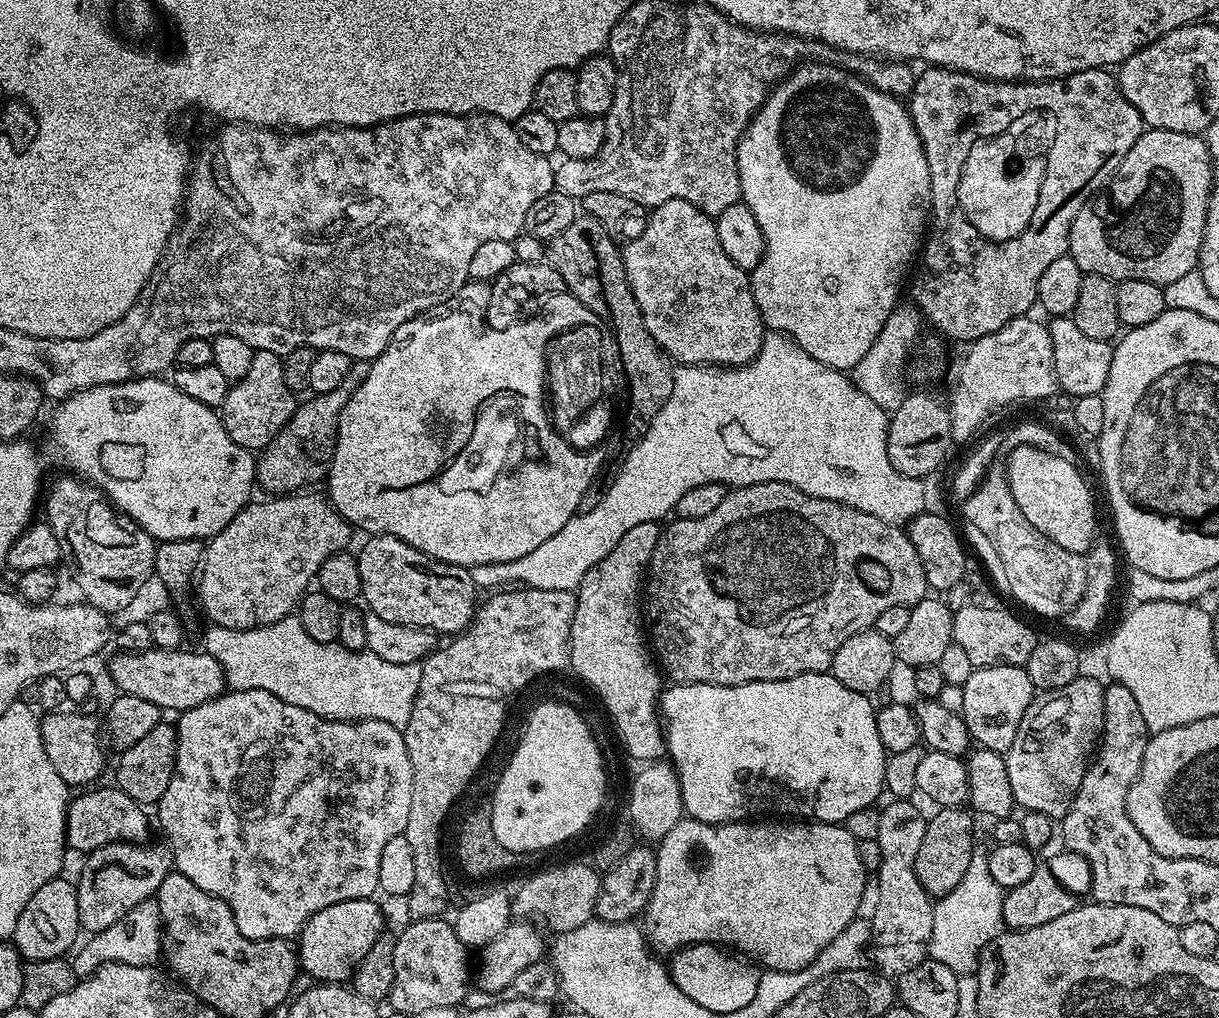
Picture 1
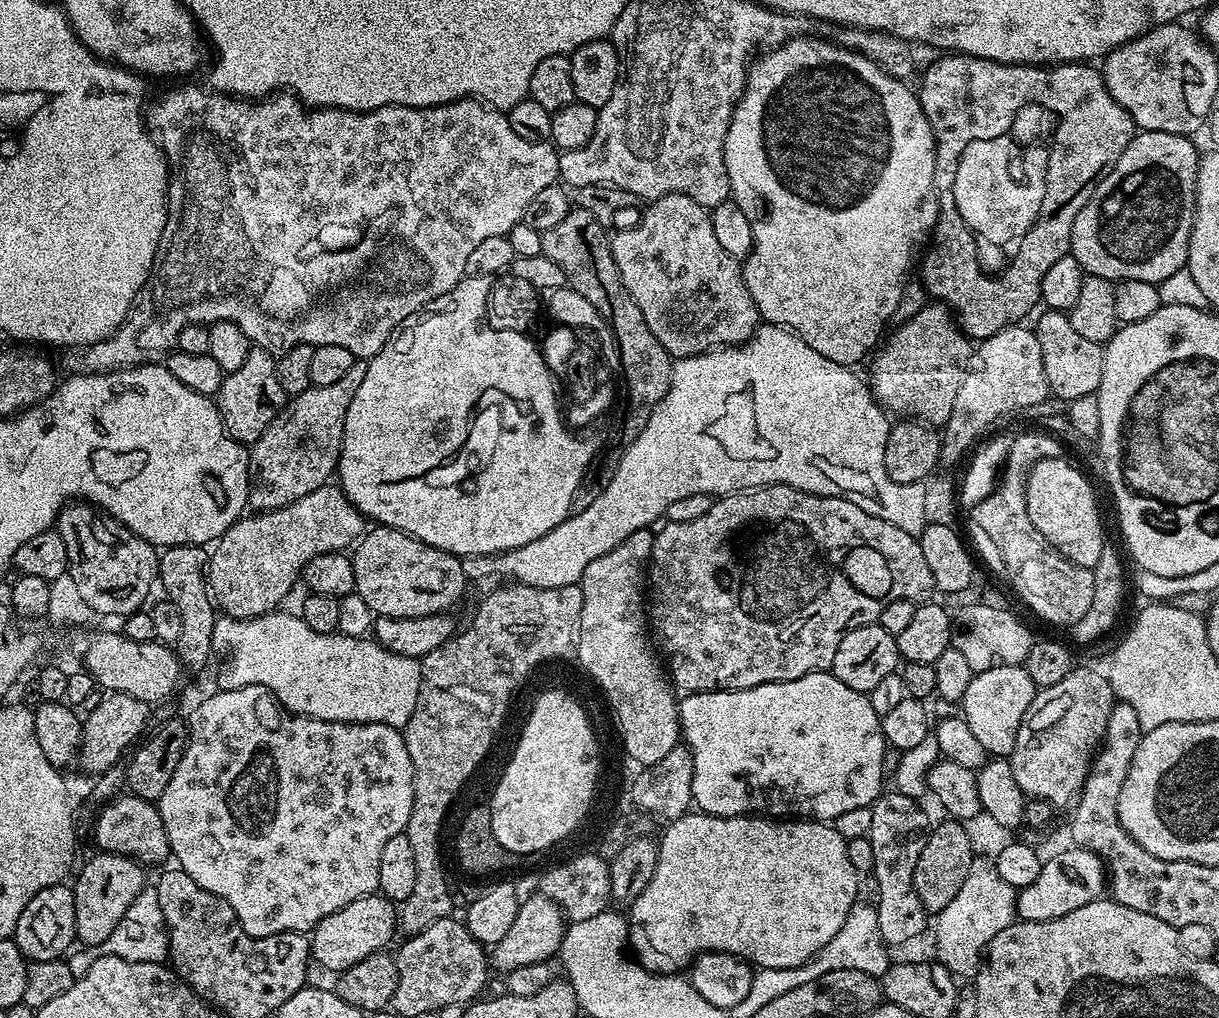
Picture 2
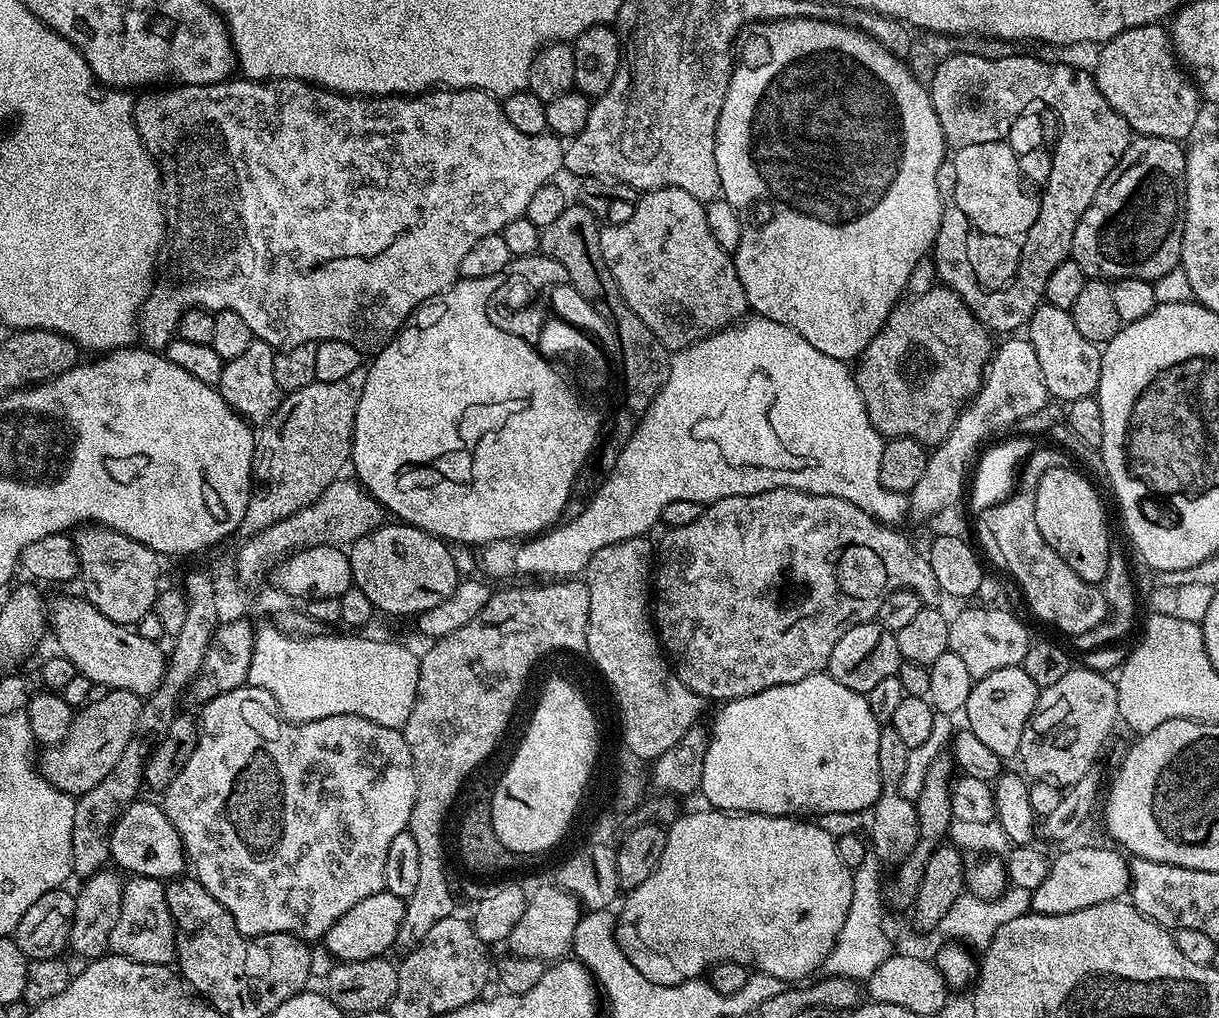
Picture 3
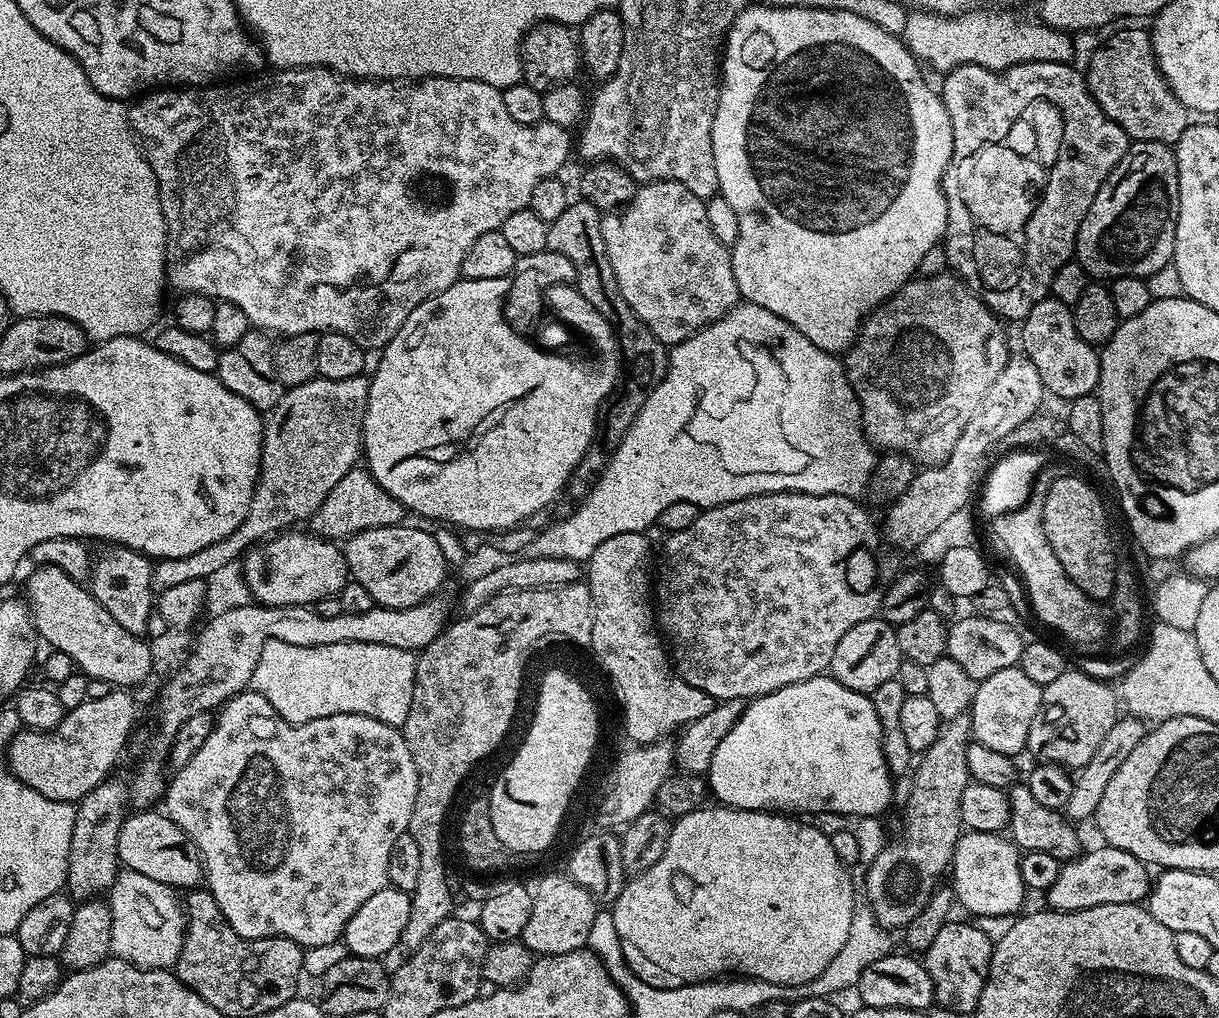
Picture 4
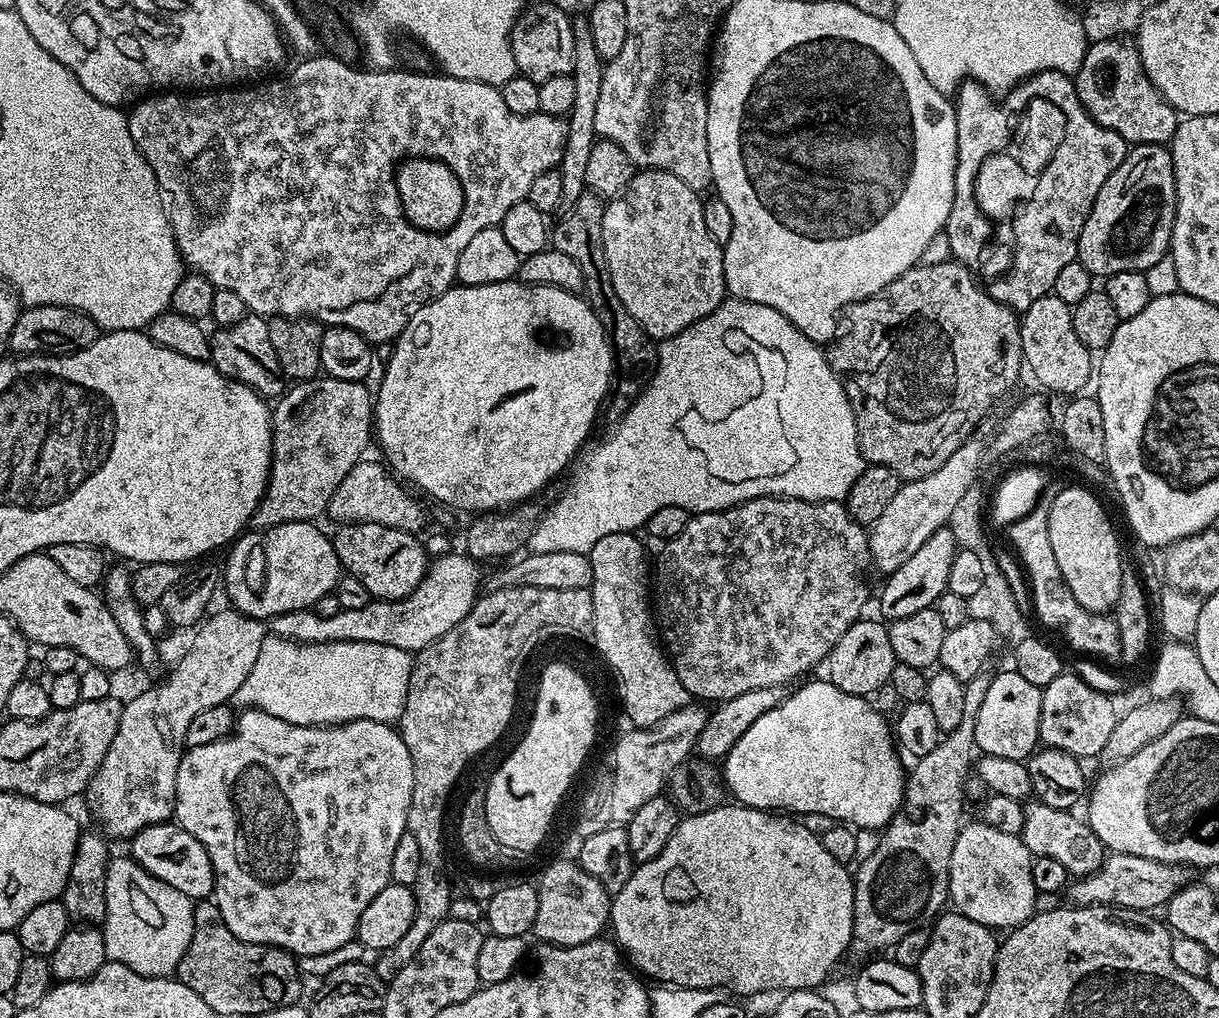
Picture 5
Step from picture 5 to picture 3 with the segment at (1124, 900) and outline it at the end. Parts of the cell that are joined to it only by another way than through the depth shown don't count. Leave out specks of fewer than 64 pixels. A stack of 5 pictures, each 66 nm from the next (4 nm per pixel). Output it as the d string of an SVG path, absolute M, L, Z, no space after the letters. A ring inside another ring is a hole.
M1076 846L1065 847L1065 852L1057 860L1055 857L1051 861L1042 886L1032 892L1031 911L1038 914L1070 914L1074 910L1086 910L1107 900L1121 899L1129 891L1132 883L1130 864L1127 859L1123 860L1125 857L1115 847L1072 847Z

